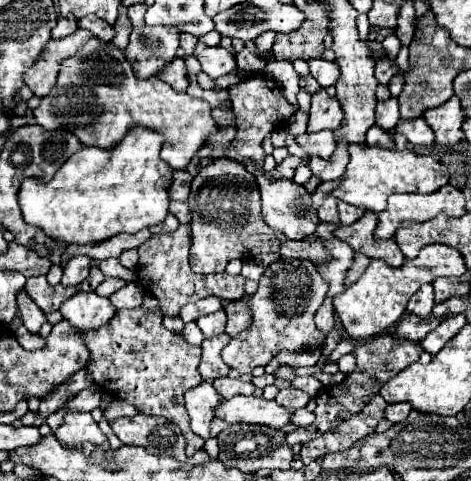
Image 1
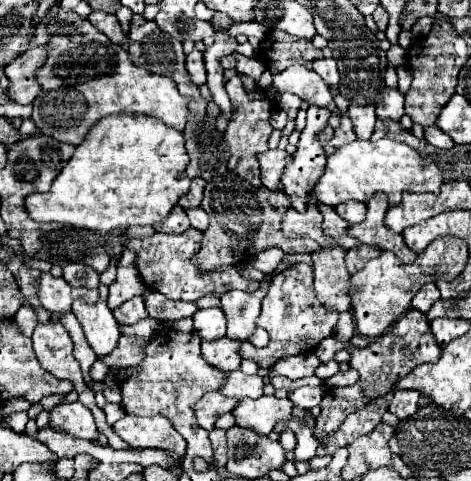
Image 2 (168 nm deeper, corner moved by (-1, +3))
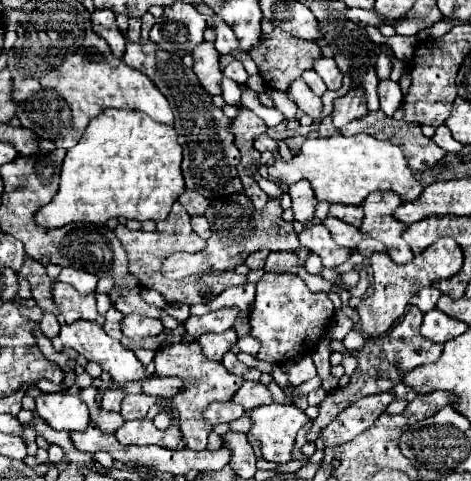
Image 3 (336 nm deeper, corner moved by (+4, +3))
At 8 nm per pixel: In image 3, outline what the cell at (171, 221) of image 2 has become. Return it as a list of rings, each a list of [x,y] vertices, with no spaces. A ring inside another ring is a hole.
[[[175,202],[173,210],[169,212],[169,216],[161,222],[157,222],[157,230],[163,234],[191,234],[191,216],[187,214],[187,210]]]

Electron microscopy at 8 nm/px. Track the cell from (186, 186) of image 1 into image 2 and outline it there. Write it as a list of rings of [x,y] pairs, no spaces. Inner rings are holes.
[[[194,178],[192,184],[190,184],[190,190],[178,200],[178,204],[180,204],[182,208],[196,208],[196,206],[200,206],[204,186],[206,186],[206,182],[204,182],[202,178]]]

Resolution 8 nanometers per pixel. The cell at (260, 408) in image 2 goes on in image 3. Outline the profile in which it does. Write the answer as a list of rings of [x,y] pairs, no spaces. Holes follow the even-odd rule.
[[[271,404],[251,410],[249,416],[253,420],[251,434],[261,440],[263,458],[275,464],[293,460],[295,436],[309,422],[305,412],[291,404]]]

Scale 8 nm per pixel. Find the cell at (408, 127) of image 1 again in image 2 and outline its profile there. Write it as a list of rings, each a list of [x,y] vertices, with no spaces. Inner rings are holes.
[[[428,126],[428,128],[424,128],[424,140],[428,142],[428,144],[432,144],[432,146],[436,146],[436,148],[452,148],[454,146],[454,142],[438,128],[438,126]]]

